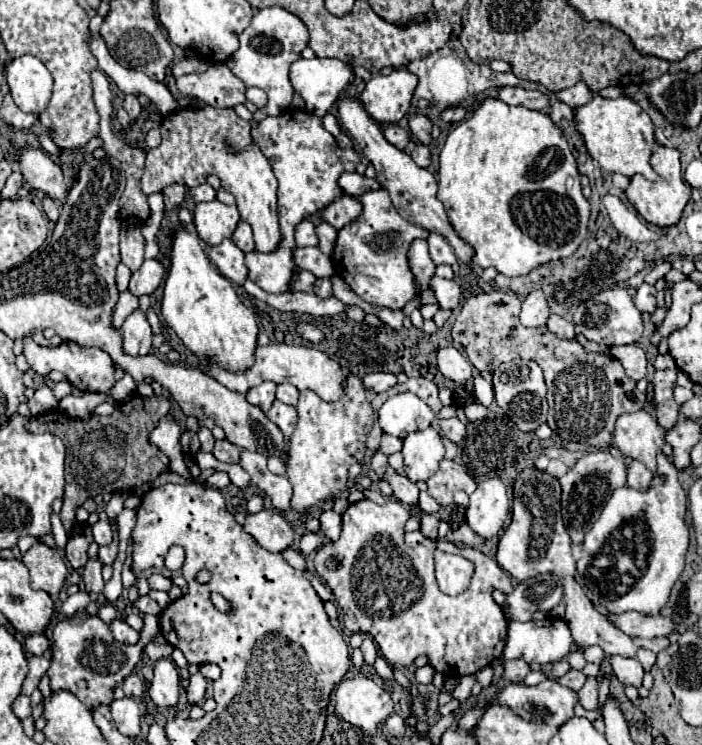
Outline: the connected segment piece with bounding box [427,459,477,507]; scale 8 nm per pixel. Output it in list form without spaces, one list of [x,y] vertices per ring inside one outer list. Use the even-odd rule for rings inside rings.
[[[443,459],[439,465],[439,471],[427,479],[427,493],[443,507],[453,505],[455,491],[465,491],[471,495],[477,487],[475,479],[467,473],[467,469],[455,461]]]

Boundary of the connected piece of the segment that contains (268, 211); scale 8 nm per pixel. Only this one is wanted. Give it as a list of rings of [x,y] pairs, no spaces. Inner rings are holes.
[[[185,109],[163,117],[161,137],[161,145],[147,151],[147,165],[141,179],[141,189],[145,195],[163,191],[173,183],[181,183],[181,179],[191,189],[197,183],[203,183],[207,175],[217,175],[221,179],[221,187],[235,197],[241,219],[251,225],[255,249],[259,253],[271,253],[281,245],[283,237],[277,221],[275,195],[277,179],[271,171],[269,161],[253,143],[251,125],[247,121],[237,117],[233,109]],[[225,141],[229,141],[231,147],[227,147]],[[233,147],[239,149],[239,153],[233,153]]]

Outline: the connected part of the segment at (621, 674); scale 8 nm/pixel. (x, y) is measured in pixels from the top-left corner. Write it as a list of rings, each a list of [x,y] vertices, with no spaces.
[[[611,655],[609,657],[609,663],[613,667],[613,675],[627,687],[627,685],[633,685],[633,687],[641,687],[643,683],[643,667],[637,659],[625,659],[625,657],[619,657],[619,655]]]

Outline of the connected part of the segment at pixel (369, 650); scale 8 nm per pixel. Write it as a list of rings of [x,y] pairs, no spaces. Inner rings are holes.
[[[363,635],[363,645],[361,645],[361,651],[363,651],[363,659],[365,659],[365,663],[373,665],[373,663],[375,663],[375,657],[377,657],[377,645],[375,645],[373,637]]]

